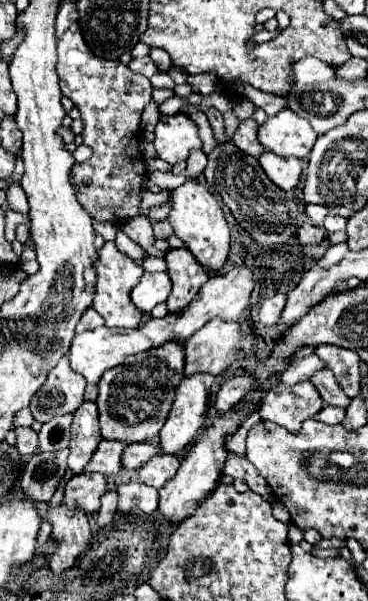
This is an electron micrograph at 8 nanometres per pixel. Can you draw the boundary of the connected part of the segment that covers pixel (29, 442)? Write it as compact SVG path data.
M16 427L16 449L20 455L32 455L38 449L38 435L30 427Z

